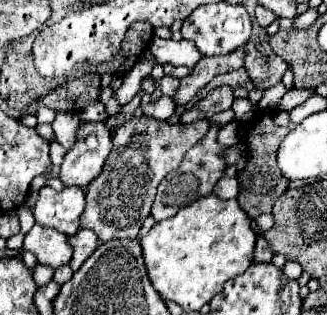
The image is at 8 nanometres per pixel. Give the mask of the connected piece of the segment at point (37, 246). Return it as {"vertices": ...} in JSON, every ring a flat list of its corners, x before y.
{"vertices":[[33,225,33,229,25,235,23,249,37,255,41,265,57,269,61,265,69,265,73,247,67,243,67,235,55,229,47,229,41,225]]}

